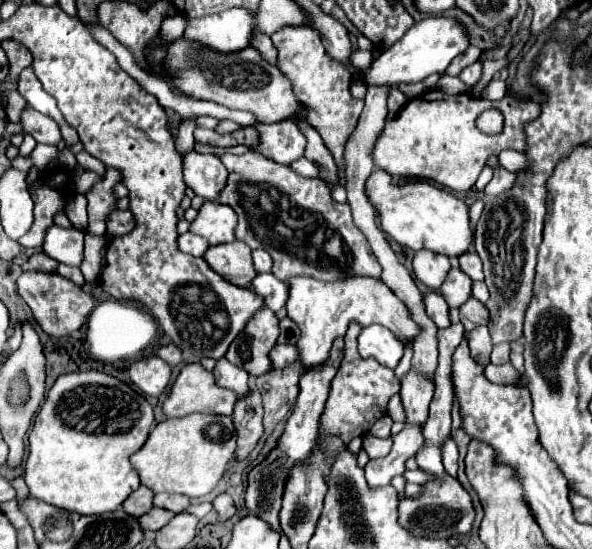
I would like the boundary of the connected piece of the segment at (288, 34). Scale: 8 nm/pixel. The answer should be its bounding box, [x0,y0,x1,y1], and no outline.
[271,26,363,186]

